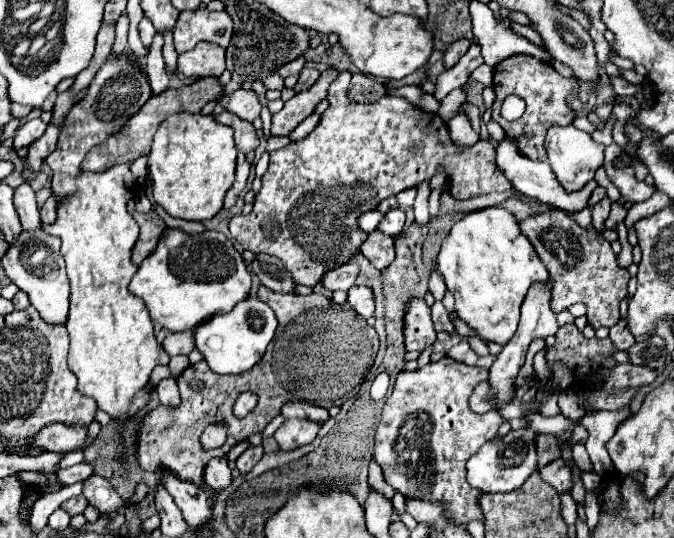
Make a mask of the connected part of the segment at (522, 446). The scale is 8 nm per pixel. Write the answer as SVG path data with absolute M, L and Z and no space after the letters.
M522 428L522 430L510 430L504 438L494 438L486 442L466 464L468 484L484 494L518 490L526 482L526 478L538 468L534 438L536 432L532 428Z

